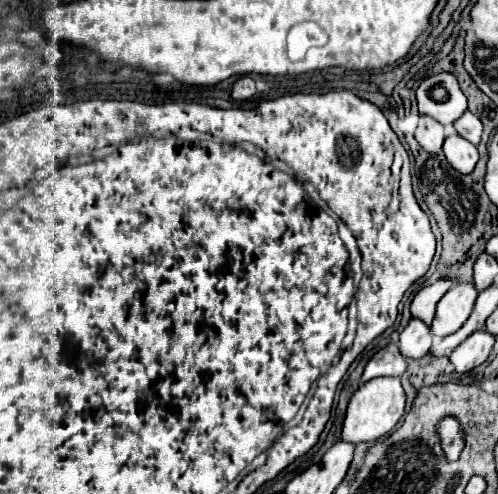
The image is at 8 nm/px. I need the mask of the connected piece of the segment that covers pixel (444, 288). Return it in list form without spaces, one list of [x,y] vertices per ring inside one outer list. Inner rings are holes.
[[[444,278],[444,280],[436,280],[436,282],[430,284],[430,286],[424,286],[424,288],[414,296],[414,300],[412,300],[412,306],[410,306],[412,316],[424,320],[424,322],[430,326],[430,324],[432,324],[432,318],[434,318],[434,308],[436,308],[436,304],[438,304],[438,300],[452,288],[452,284],[454,284],[454,280]]]

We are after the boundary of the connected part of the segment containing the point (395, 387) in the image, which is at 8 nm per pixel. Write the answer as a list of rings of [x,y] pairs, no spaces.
[[[372,378],[366,384],[362,384],[352,400],[348,402],[346,408],[346,418],[344,418],[344,428],[342,428],[342,438],[346,442],[372,442],[378,440],[382,436],[386,436],[402,418],[404,414],[404,402],[406,402],[406,394],[402,390],[400,378]]]

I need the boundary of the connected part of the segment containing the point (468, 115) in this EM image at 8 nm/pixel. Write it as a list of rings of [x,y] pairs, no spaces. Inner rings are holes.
[[[464,112],[464,116],[460,116],[456,122],[454,122],[454,128],[456,132],[466,138],[468,142],[472,144],[478,144],[480,142],[480,136],[482,136],[482,122],[478,116],[474,116],[472,112]]]

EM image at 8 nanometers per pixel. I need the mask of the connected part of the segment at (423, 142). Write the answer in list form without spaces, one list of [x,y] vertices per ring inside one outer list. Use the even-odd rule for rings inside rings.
[[[422,116],[420,124],[416,128],[416,140],[428,154],[440,154],[442,142],[444,142],[444,128],[440,122]]]

